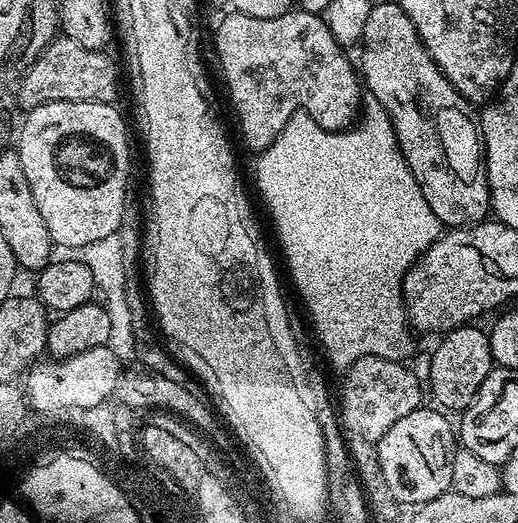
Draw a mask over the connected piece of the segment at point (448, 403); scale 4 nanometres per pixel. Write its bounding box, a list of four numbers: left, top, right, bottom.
[429,324,493,412]

